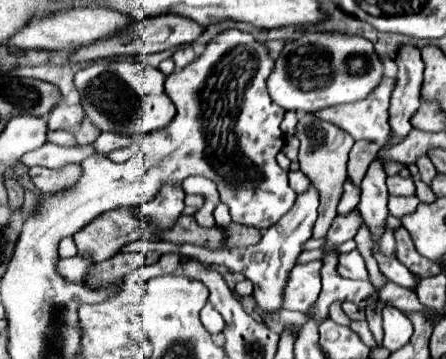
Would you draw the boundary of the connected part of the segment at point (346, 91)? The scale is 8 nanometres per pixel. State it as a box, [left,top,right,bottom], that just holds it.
[267,32,383,112]

